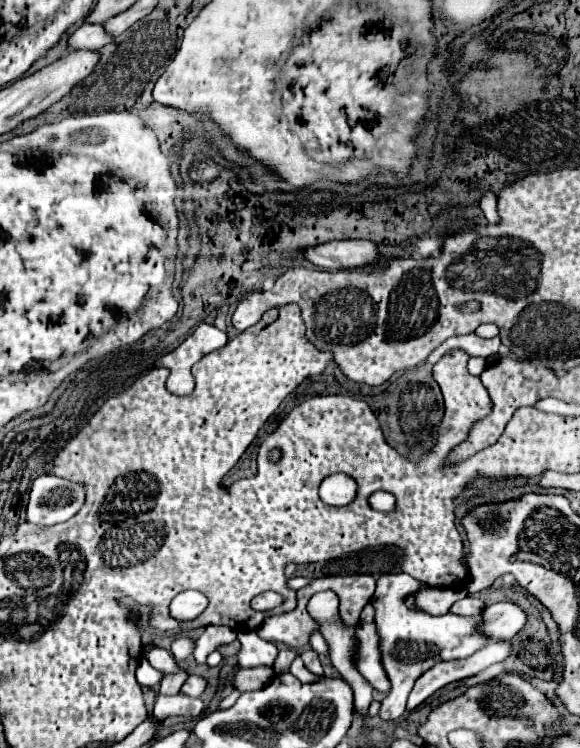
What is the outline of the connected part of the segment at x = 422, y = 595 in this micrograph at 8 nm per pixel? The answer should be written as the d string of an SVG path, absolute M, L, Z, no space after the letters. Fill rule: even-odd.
M424 587L414 597L416 597L416 607L420 607L422 613L442 615L442 613L448 613L450 607L452 607L452 603L458 601L458 599L462 599L464 595L466 595L464 589L452 591L452 589L446 589L446 587L438 587L438 589Z

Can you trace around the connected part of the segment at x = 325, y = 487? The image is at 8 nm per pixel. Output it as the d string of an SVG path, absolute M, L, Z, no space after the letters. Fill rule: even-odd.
M332 475L322 481L320 497L328 505L346 505L356 497L356 483L348 475Z

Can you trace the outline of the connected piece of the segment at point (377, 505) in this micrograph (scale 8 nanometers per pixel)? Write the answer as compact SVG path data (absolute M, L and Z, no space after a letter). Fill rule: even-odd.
M376 491L372 497L370 497L370 505L376 509L376 511L392 511L394 509L394 495L386 493L386 491Z

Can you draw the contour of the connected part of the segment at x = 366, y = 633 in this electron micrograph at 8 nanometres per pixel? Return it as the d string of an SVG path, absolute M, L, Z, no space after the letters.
M374 621L360 623L356 627L356 635L360 639L360 657L358 669L360 673L374 685L378 691L390 691L388 677L382 669L382 651L380 651L380 635L376 631Z

